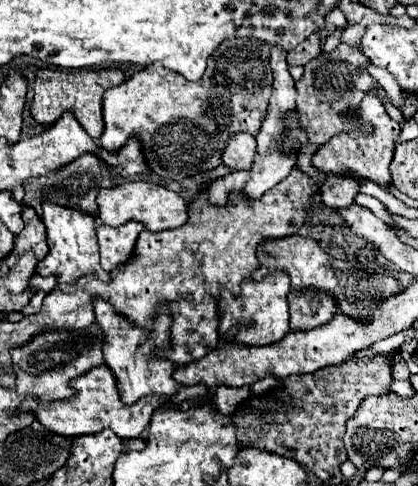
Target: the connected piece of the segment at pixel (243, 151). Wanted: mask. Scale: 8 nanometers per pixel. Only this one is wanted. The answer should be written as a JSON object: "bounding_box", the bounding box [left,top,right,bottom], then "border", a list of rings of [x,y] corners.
{"bounding_box":[223,133,255,169],"border":[[[235,133],[231,141],[227,141],[227,149],[223,151],[223,163],[231,169],[251,169],[255,157],[255,137],[249,133]]]}

